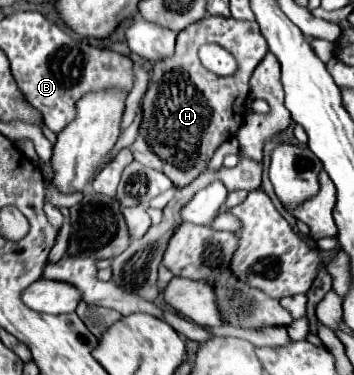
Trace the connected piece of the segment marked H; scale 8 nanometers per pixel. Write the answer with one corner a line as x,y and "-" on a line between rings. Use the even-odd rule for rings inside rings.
204,16
202,20
186,26
176,40
176,52
170,58
158,60
152,68
150,76
150,86
140,100
142,106
142,122
138,130
138,138
130,146
134,160
142,162
144,166
150,166
154,170
162,170
178,188
190,184
198,174
202,174
208,166
208,160
212,158
214,150
232,138
238,128
244,122
244,112
246,112
246,100
250,96
250,76
258,62
268,54
266,38
258,30
256,22
240,22
234,18
222,18
222,16
-
202,44
220,44
222,48
230,50
234,58
238,60
238,72
234,76
216,76
214,72
206,70
198,58
198,50

